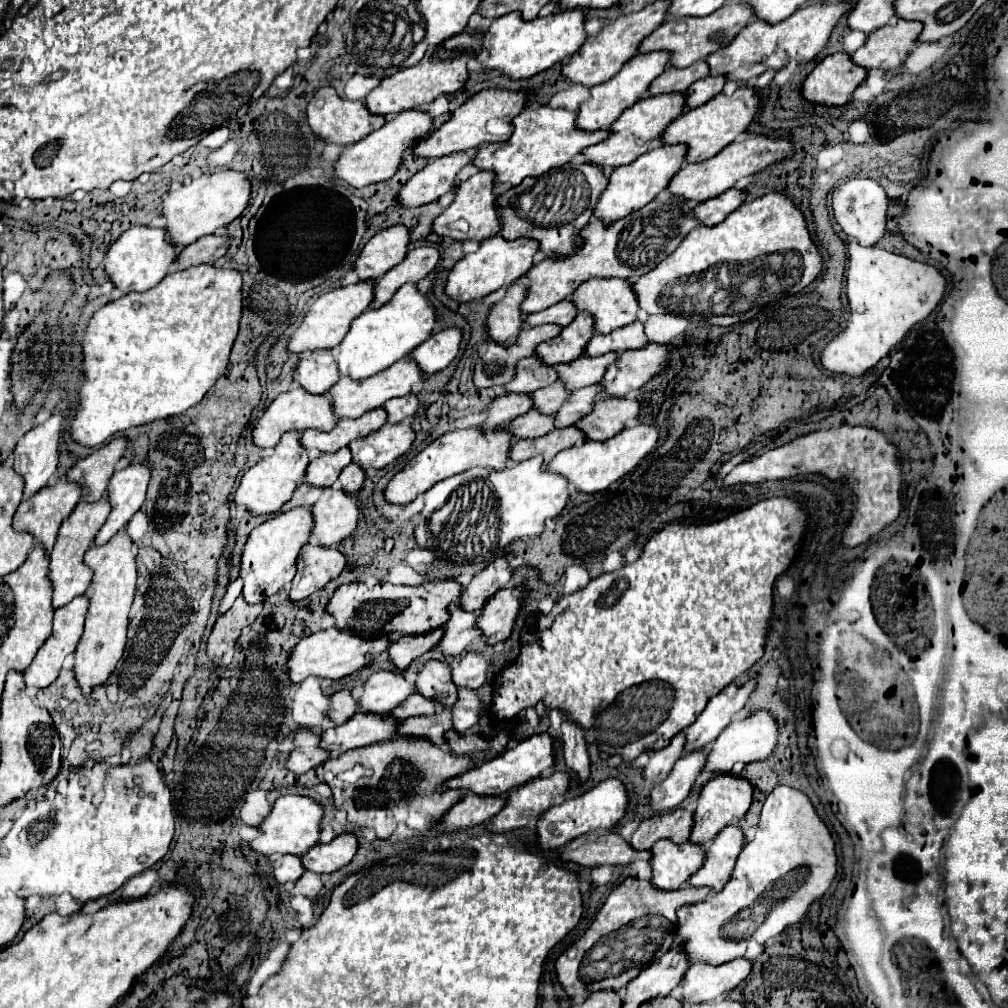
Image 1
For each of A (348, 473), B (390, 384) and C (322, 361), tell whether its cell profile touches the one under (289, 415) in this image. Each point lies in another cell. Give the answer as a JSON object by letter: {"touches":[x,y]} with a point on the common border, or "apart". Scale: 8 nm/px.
{"A":"apart","B":{"touches":[333,406]},"C":{"touches":[310,391]}}

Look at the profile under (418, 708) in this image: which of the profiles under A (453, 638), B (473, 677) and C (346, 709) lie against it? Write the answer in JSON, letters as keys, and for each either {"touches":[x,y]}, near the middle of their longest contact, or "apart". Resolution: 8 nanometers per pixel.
{"A":"apart","B":"apart","C":"apart"}

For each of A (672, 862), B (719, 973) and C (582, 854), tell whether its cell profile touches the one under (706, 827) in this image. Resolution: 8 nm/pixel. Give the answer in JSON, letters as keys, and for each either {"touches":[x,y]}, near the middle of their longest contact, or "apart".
{"A":{"touches":[696,842]},"B":"apart","C":"apart"}

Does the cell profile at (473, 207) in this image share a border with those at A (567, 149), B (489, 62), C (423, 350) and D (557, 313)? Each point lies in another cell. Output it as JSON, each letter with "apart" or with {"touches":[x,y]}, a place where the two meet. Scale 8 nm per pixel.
{"A":{"touches":[494,172]},"B":"apart","C":"apart","D":"apart"}

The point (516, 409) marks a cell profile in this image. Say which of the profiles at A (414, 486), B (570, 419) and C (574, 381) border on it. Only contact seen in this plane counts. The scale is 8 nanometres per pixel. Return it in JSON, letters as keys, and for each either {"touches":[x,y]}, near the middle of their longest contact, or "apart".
{"A":{"touches":[492,427]},"B":"apart","C":"apart"}

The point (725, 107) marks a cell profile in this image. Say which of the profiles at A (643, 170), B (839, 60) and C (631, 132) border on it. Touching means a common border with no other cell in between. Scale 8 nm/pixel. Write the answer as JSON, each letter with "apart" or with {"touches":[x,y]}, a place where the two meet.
{"A":{"touches":[678,143]},"B":"apart","C":{"touches":[670,125]}}

